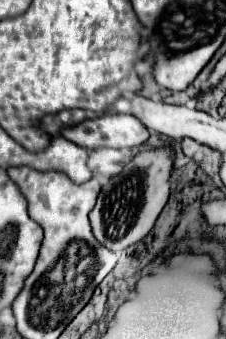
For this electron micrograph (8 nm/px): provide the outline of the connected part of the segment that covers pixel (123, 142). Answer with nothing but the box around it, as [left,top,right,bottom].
[63,114,149,150]

